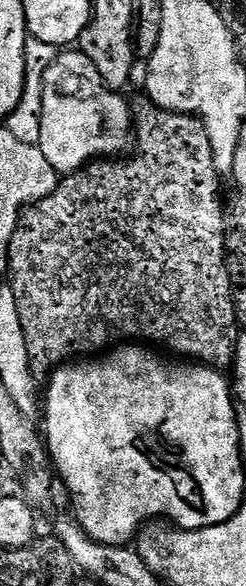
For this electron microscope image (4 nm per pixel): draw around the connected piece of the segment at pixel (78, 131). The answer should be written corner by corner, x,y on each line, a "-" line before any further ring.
63,50
59,57
50,61
43,75
43,113
41,114
41,138
39,149
45,154
49,166
60,174
77,172
100,158
115,158
133,144
133,108
122,100
118,91
103,83
97,66
82,50

